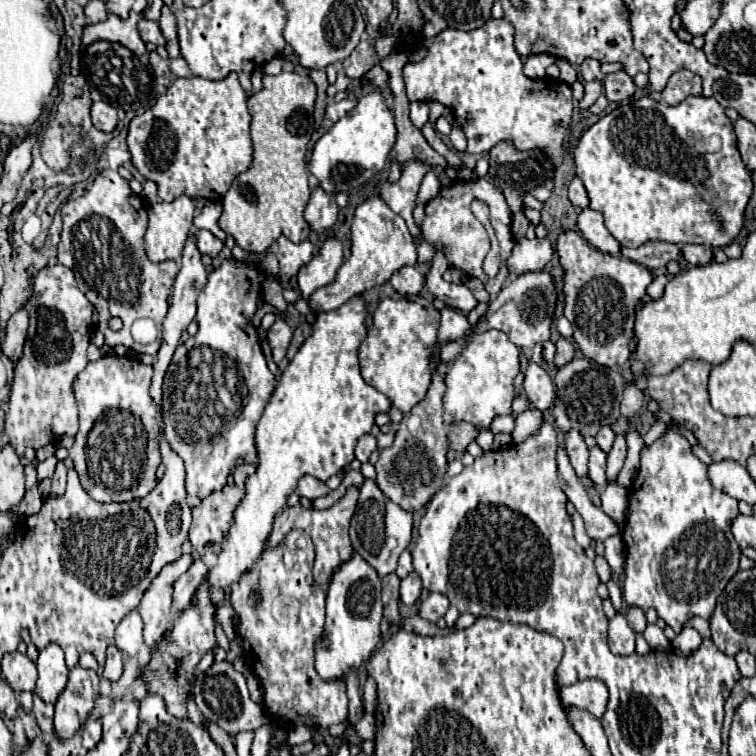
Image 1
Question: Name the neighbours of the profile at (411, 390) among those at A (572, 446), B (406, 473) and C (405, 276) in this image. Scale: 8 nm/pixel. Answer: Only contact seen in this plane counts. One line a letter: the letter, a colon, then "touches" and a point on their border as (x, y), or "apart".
A: apart
B: touches (425, 394)
C: touches (406, 297)

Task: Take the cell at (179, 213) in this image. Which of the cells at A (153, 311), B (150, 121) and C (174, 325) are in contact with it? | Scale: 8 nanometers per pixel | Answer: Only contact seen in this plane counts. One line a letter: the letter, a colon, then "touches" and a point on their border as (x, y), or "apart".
A: touches (144, 243)
B: touches (176, 198)
C: touches (183, 245)

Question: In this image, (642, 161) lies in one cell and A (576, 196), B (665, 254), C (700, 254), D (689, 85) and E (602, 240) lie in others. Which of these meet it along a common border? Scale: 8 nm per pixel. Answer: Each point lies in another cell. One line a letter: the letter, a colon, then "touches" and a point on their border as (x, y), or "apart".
A: touches (584, 188)
B: touches (650, 241)
C: touches (698, 243)
D: touches (681, 100)
E: touches (606, 225)

